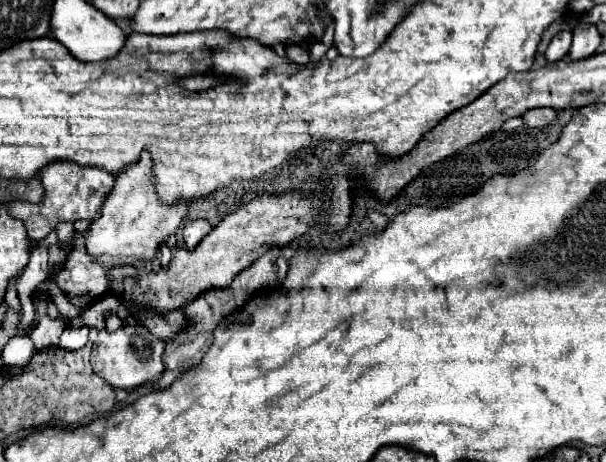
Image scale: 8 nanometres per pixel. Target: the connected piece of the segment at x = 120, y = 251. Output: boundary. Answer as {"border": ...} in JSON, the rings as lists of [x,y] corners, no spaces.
{"border":[[[142,152],[140,160],[120,172],[116,176],[114,188],[108,196],[108,200],[102,206],[100,218],[94,218],[90,224],[90,232],[86,236],[86,248],[92,256],[130,256],[136,260],[152,260],[158,252],[158,246],[162,240],[166,240],[170,234],[174,234],[188,216],[192,202],[178,198],[170,204],[162,202],[156,188],[154,188],[154,176],[152,176],[152,156],[150,152]]]}

